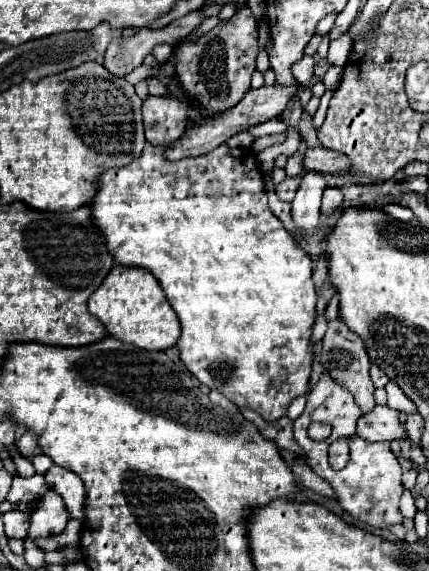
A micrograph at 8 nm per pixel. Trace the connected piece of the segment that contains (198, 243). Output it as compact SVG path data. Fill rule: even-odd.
M145 143L145 149L139 159L131 161L125 167L115 167L115 169L103 171L99 175L99 189L89 203L91 219L93 219L95 227L101 231L101 235L105 237L107 251L111 253L111 257L117 265L149 269L155 275L155 279L159 281L169 305L175 309L175 313L181 321L181 337L177 341L177 347L179 347L179 357L181 357L183 365L189 369L189 373L195 375L209 389L221 391L237 407L253 409L263 419L275 421L287 413L287 407L295 397L307 393L307 385L309 385L311 357L313 357L309 339L311 339L311 327L315 323L315 303L317 303L317 293L315 293L315 287L311 281L311 257L307 253L303 253L303 249L285 231L283 223L271 213L271 209L267 205L267 195L263 189L263 177L259 171L259 163L251 149L241 149L241 147L231 149L227 143L221 143L211 153L205 153L199 157L185 157L179 161L169 161L165 157L167 149L171 149L171 143L167 143L167 145Z

